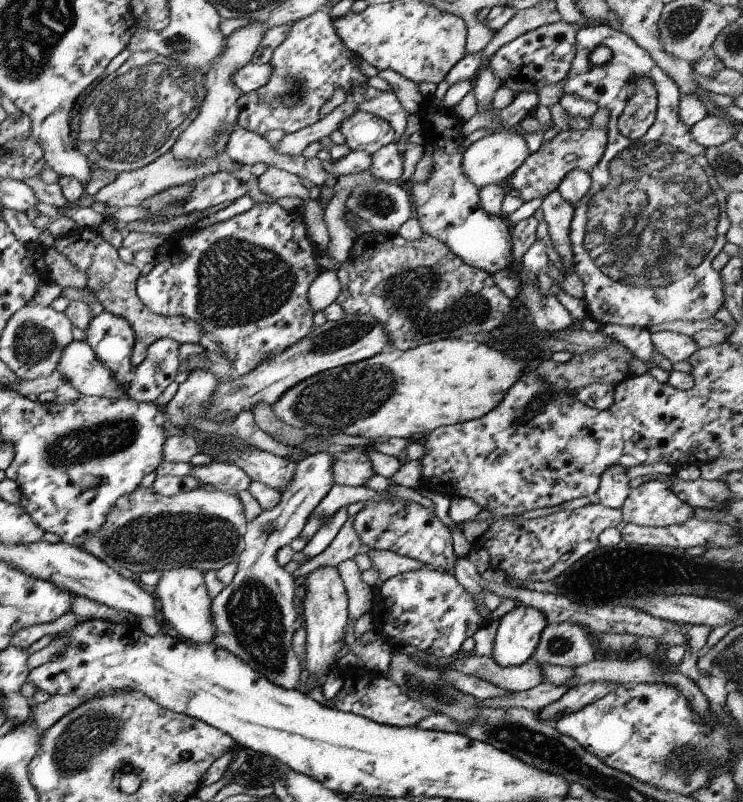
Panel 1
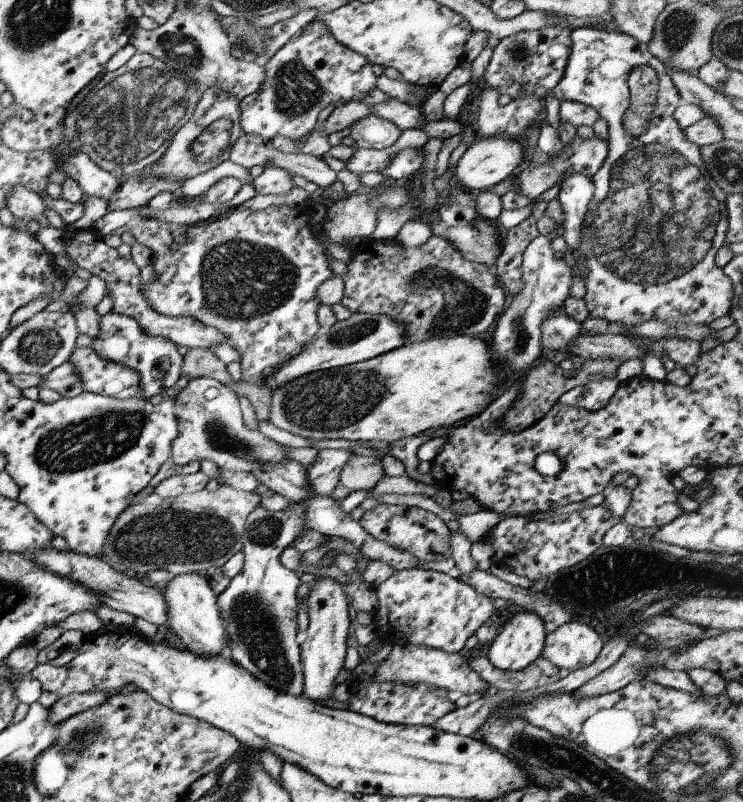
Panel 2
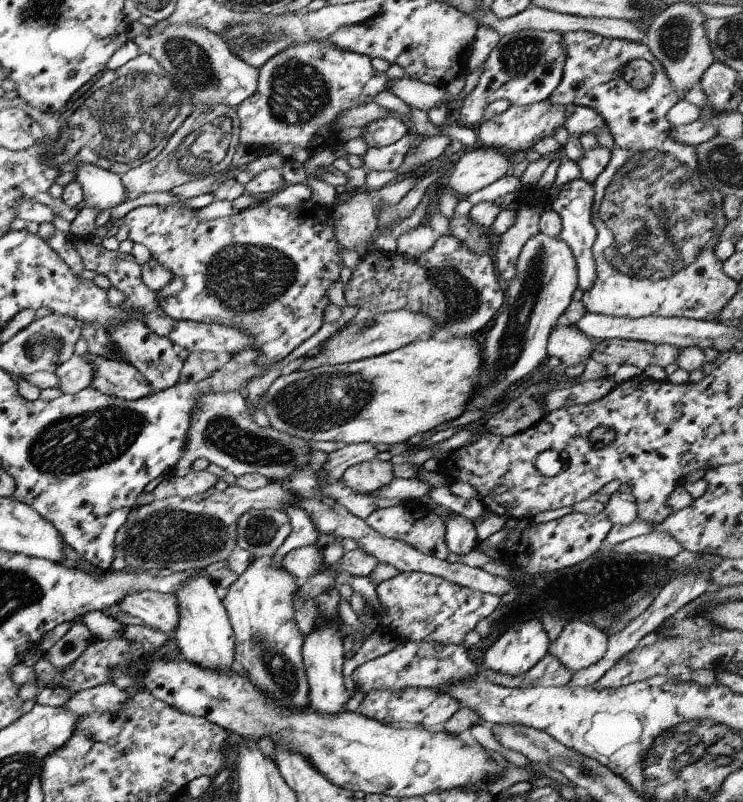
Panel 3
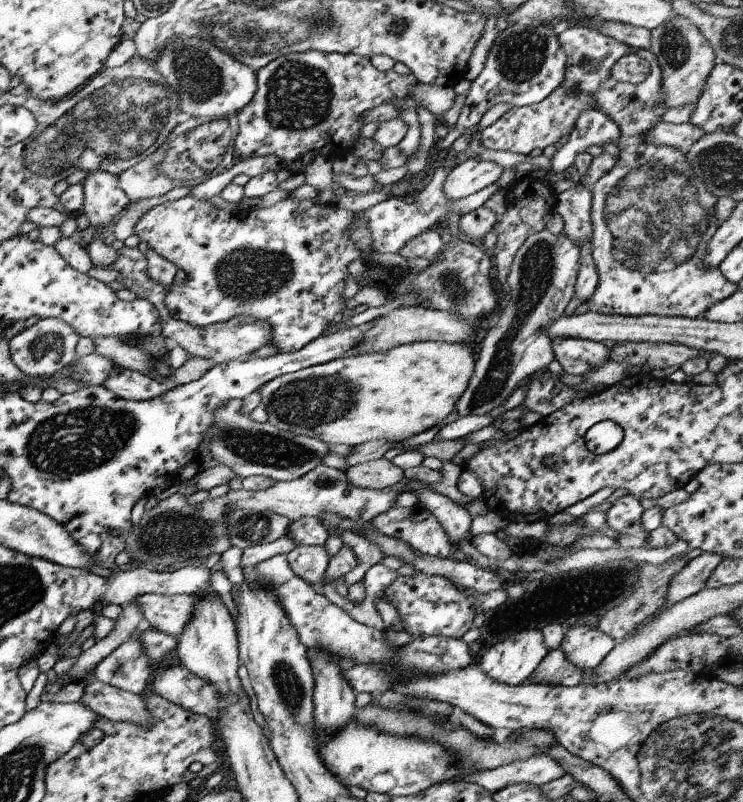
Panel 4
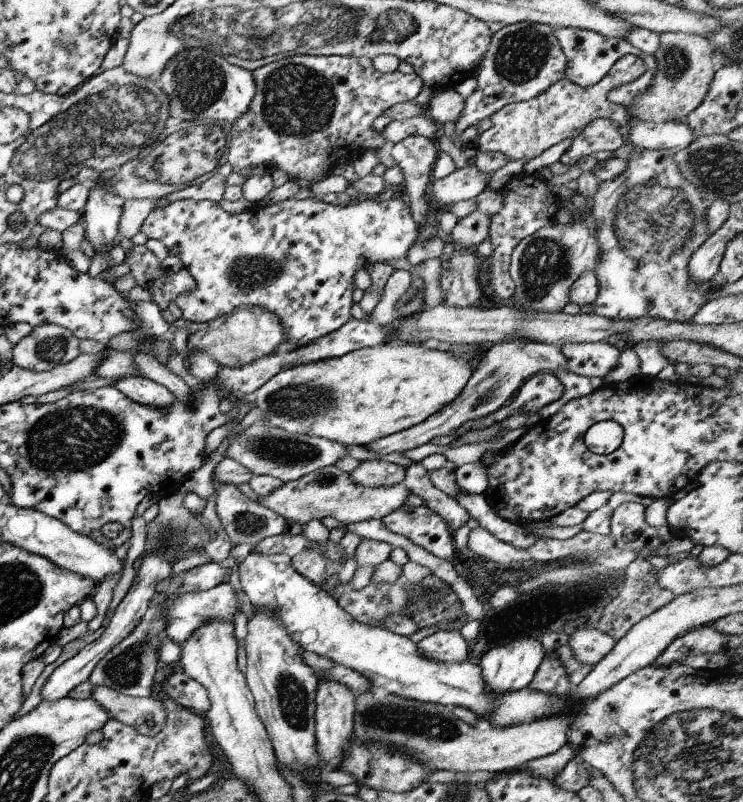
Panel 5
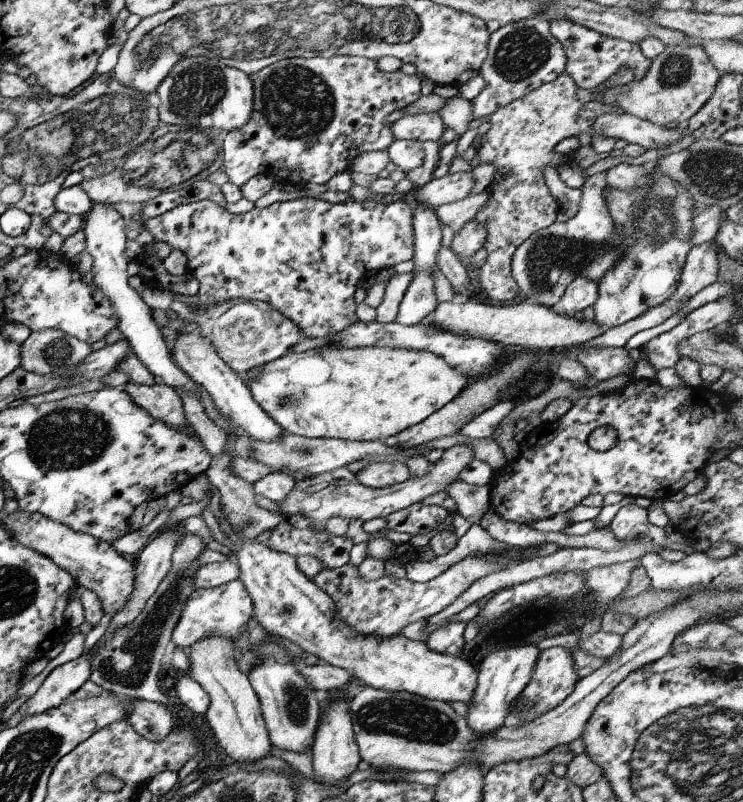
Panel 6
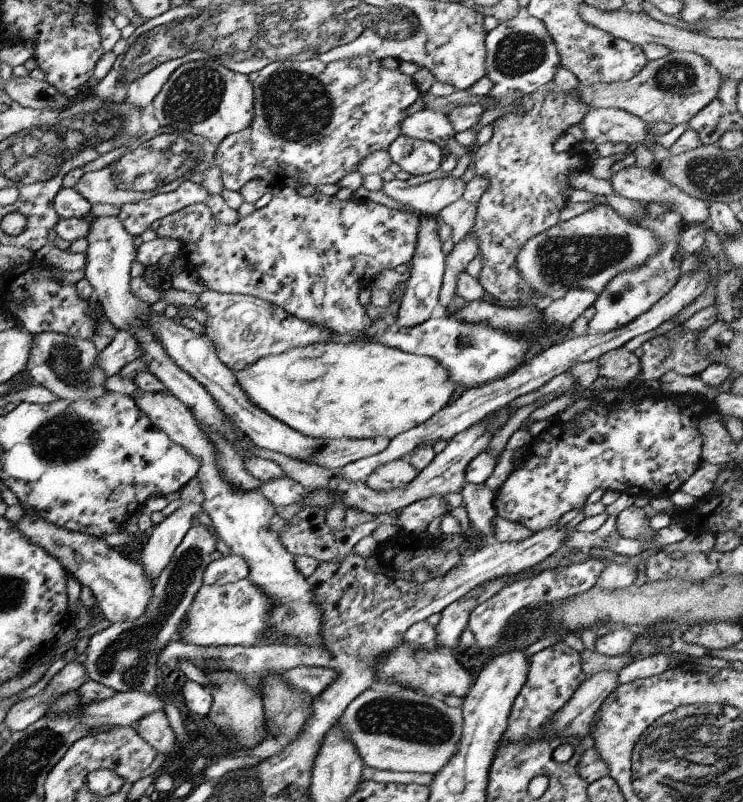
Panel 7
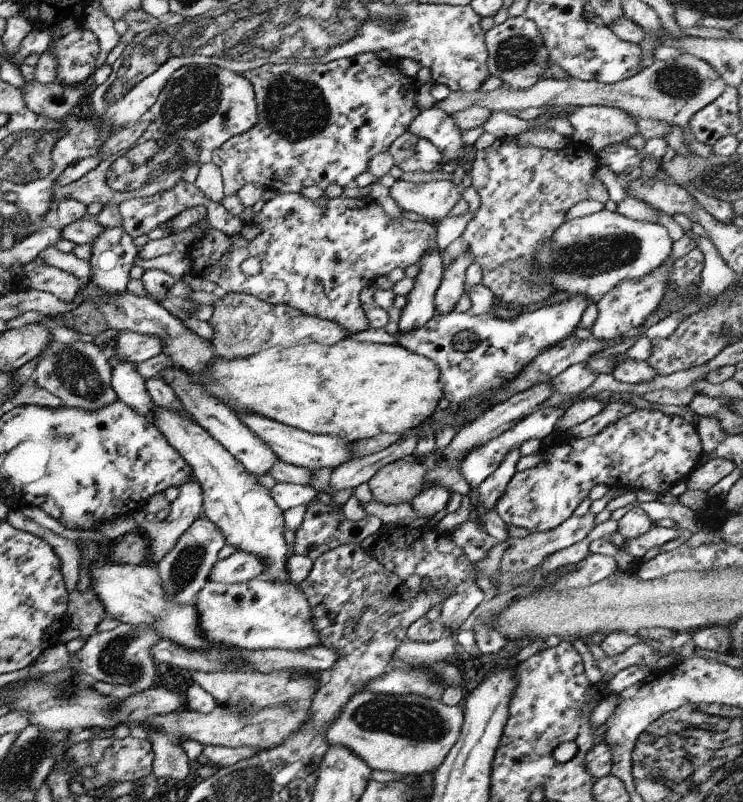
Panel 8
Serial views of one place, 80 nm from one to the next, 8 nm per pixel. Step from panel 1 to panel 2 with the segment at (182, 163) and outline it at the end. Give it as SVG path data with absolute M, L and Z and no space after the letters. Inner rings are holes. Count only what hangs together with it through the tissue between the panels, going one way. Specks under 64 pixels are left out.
M147 165L138 173L117 178L118 189L107 200L107 210L137 209L159 192L175 192L182 183L165 177L156 177Z

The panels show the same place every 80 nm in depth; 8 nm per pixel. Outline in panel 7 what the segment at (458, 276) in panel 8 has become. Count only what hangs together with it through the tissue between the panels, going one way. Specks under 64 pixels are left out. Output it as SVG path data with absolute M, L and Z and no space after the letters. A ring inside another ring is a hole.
M466 234L461 241L457 242L453 249L444 258L444 274L442 275L441 287L438 295L438 304L444 308L449 306L455 296L455 284L457 274L465 270L466 265L477 255L477 242L471 234Z

